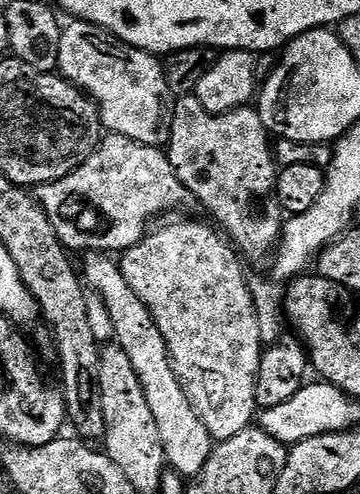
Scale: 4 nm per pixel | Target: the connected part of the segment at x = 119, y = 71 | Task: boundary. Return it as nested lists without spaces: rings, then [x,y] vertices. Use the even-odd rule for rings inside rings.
[[[75,18],[61,34],[58,75],[85,90],[95,101],[108,133],[128,136],[139,144],[163,146],[171,139],[173,97],[158,55],[143,52],[95,24]]]

